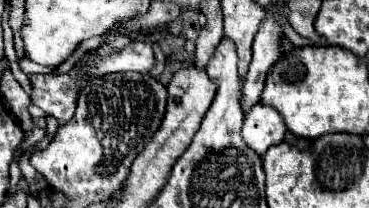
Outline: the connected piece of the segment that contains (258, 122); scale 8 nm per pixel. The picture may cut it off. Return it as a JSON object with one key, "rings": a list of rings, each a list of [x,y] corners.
{"rings":[[[255,104],[249,116],[245,116],[241,136],[245,144],[261,156],[267,152],[269,146],[281,144],[285,138],[285,132],[287,132],[287,126],[275,108],[265,104]]]}

